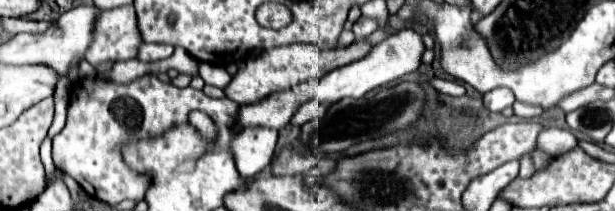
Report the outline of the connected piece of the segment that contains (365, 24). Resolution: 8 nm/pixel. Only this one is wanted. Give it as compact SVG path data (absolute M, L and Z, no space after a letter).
M361 16L361 18L353 24L353 34L355 34L355 38L357 38L357 40L363 40L363 38L371 36L377 28L379 28L379 26L377 26L377 22L375 22L375 20Z

